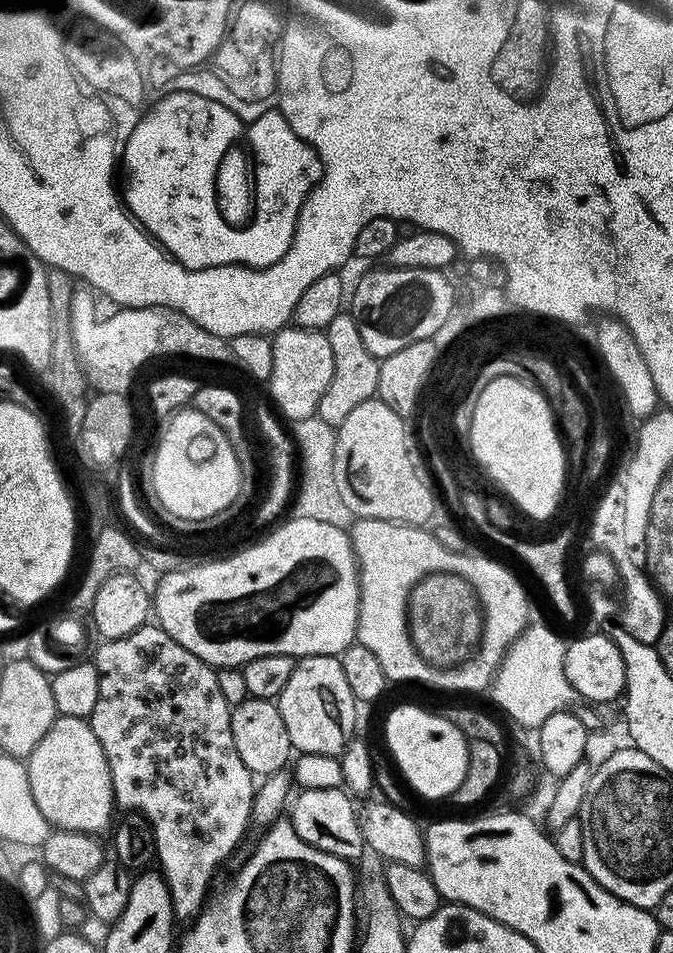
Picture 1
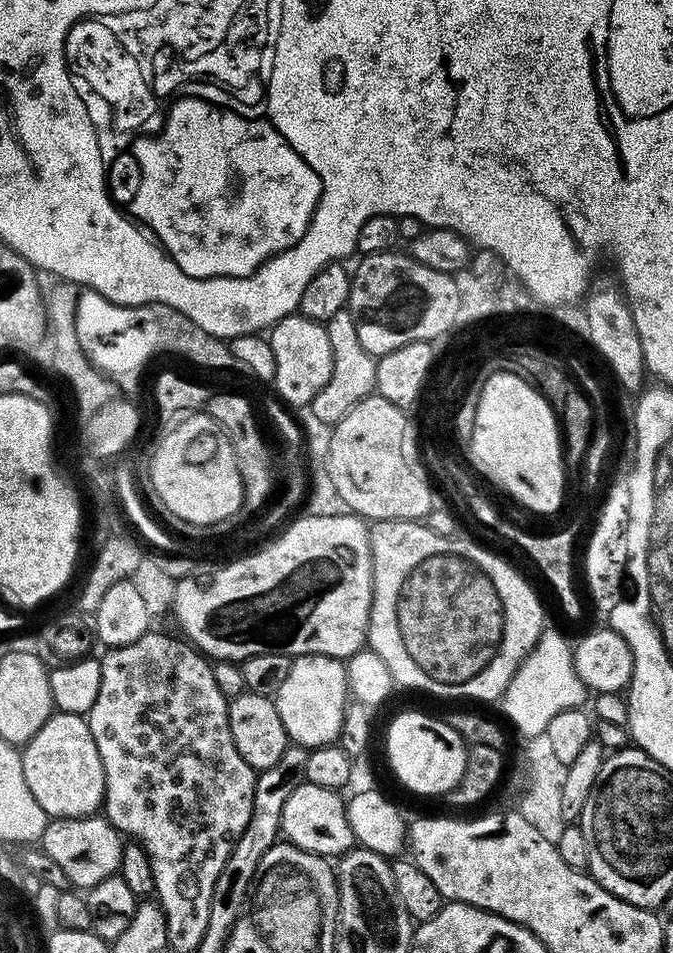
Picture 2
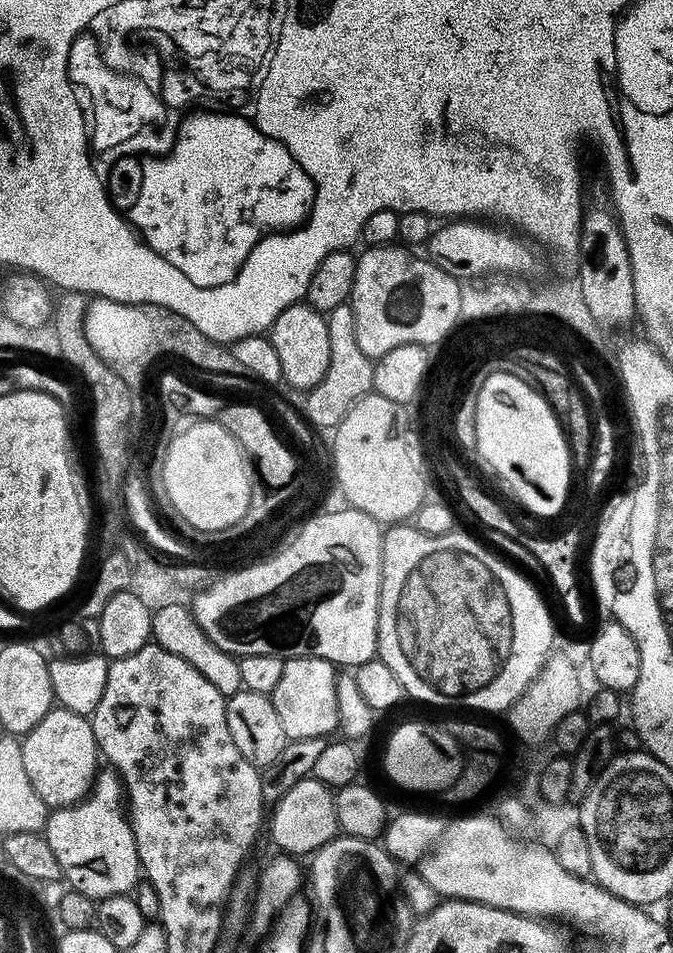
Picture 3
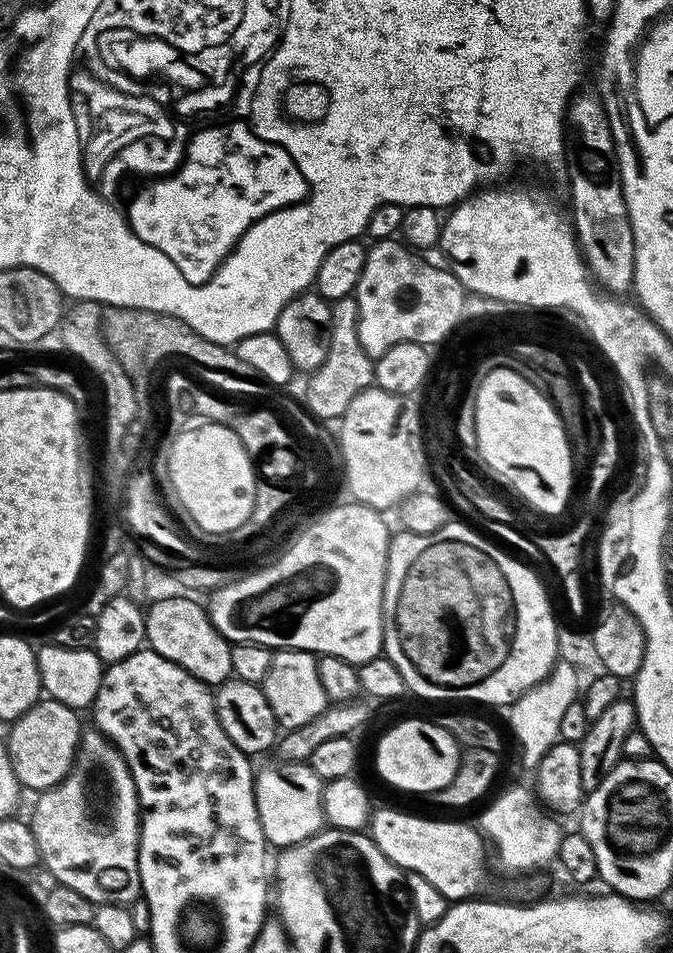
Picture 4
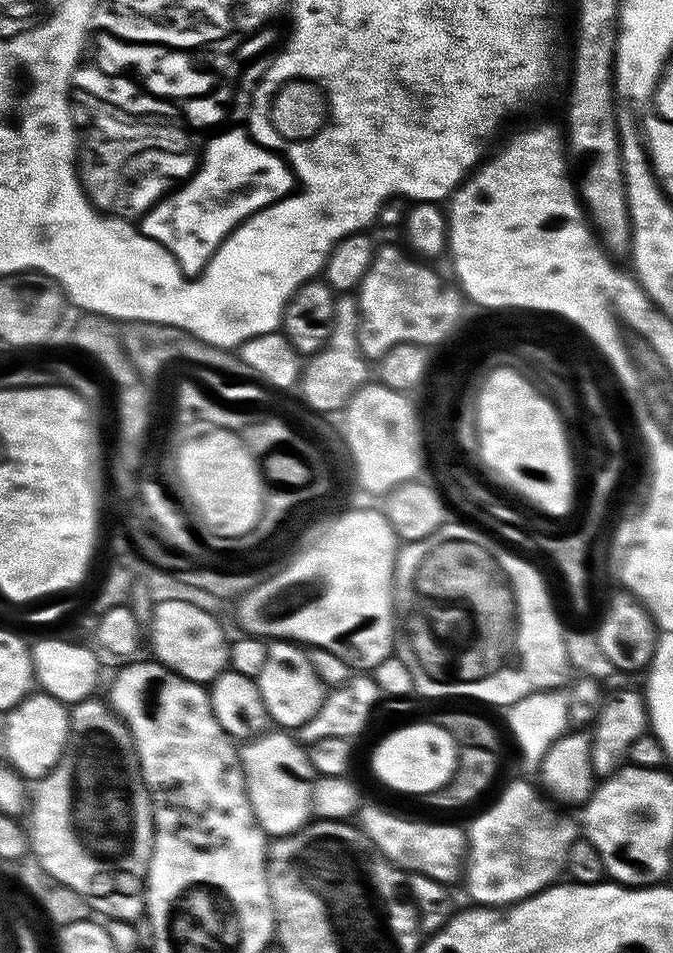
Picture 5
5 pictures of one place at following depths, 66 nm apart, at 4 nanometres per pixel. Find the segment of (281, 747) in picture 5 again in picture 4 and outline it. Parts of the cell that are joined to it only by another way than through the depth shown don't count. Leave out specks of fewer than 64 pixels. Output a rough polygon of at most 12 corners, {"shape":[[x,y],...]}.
{"shape":[[296,765],[257,771],[265,841],[285,848],[325,823],[324,780]]}

